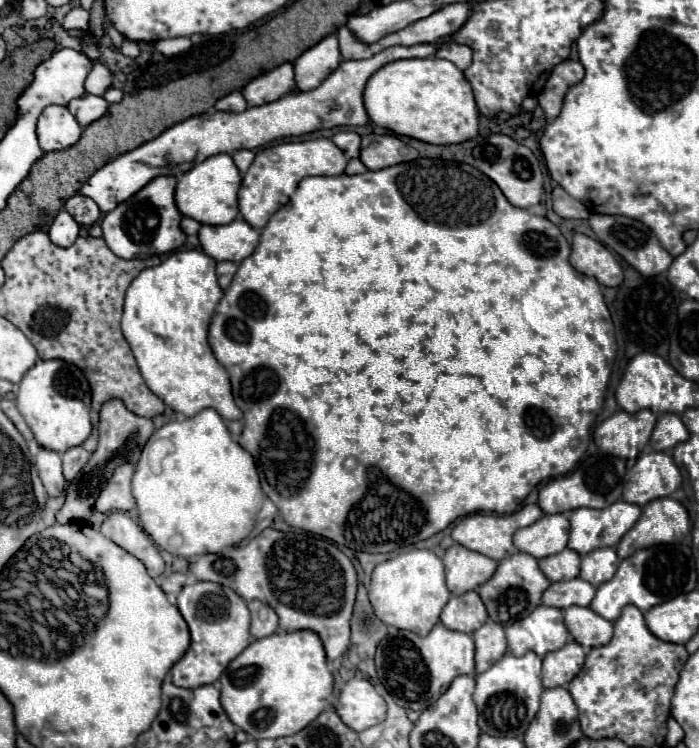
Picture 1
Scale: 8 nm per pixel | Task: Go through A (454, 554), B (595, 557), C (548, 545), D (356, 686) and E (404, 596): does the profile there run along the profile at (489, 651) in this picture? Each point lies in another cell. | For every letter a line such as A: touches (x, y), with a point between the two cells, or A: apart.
A: apart
B: apart
C: apart
D: apart
E: apart

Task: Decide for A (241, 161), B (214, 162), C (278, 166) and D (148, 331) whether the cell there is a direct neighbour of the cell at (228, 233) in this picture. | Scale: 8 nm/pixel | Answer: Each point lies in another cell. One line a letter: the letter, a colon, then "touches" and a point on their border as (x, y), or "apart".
A: apart
B: touches (220, 224)
C: touches (249, 223)
D: touches (209, 255)

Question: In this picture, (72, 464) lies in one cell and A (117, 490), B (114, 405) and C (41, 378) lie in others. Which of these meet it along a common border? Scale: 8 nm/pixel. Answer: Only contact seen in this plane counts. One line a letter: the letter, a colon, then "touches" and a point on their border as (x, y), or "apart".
A: apart
B: touches (81, 469)
C: touches (70, 448)

